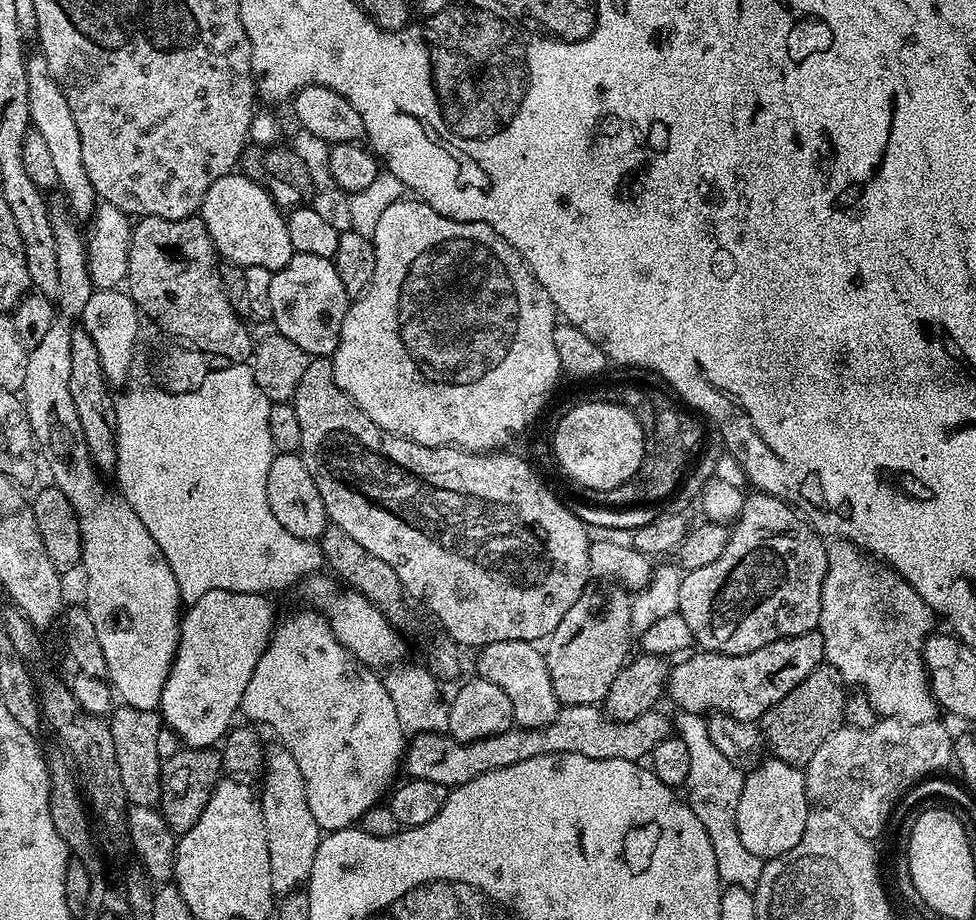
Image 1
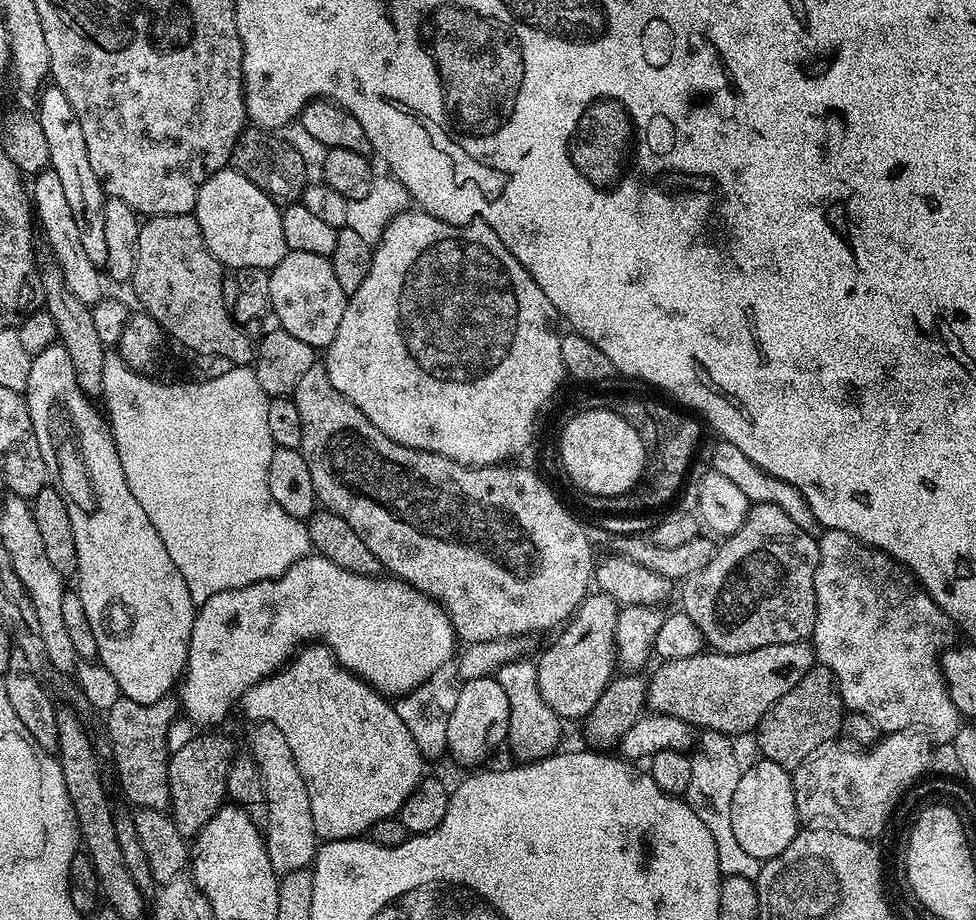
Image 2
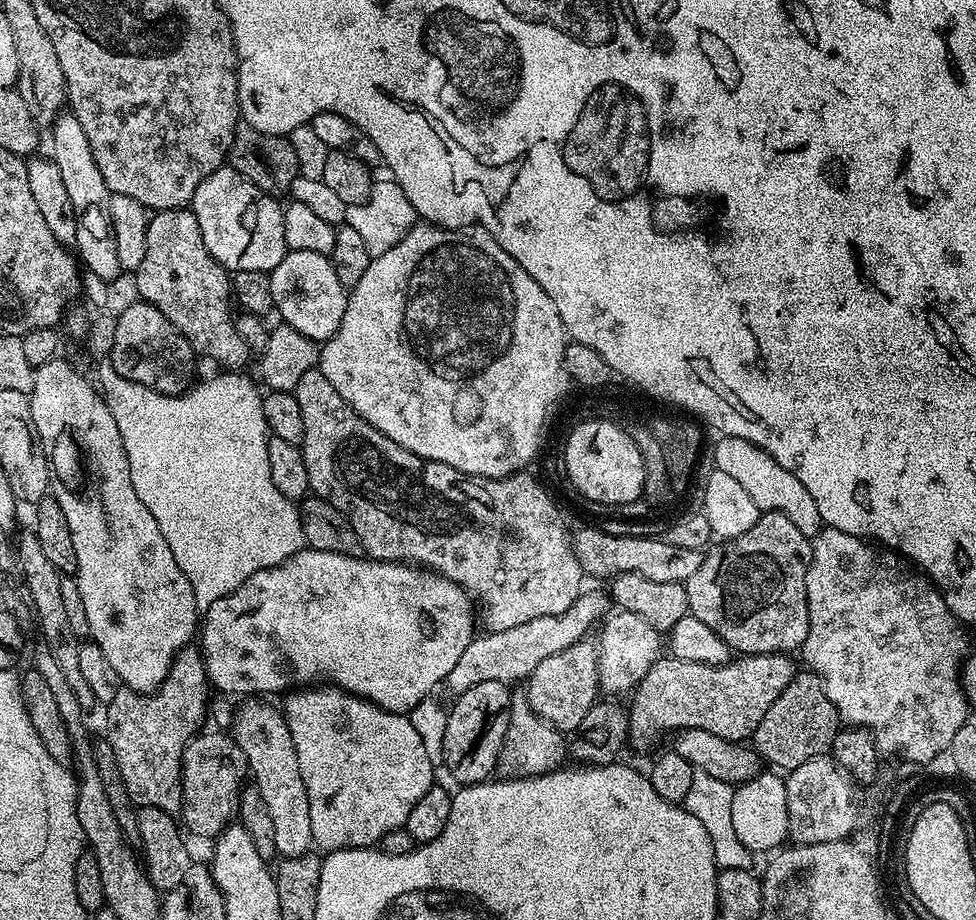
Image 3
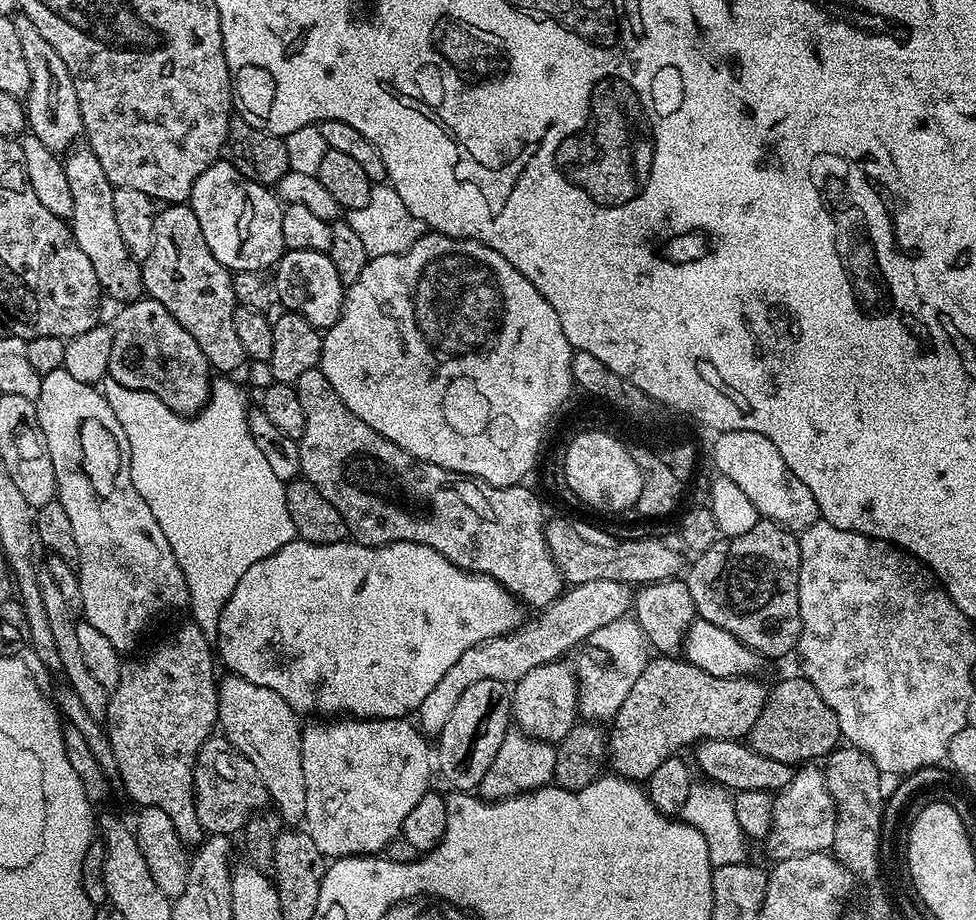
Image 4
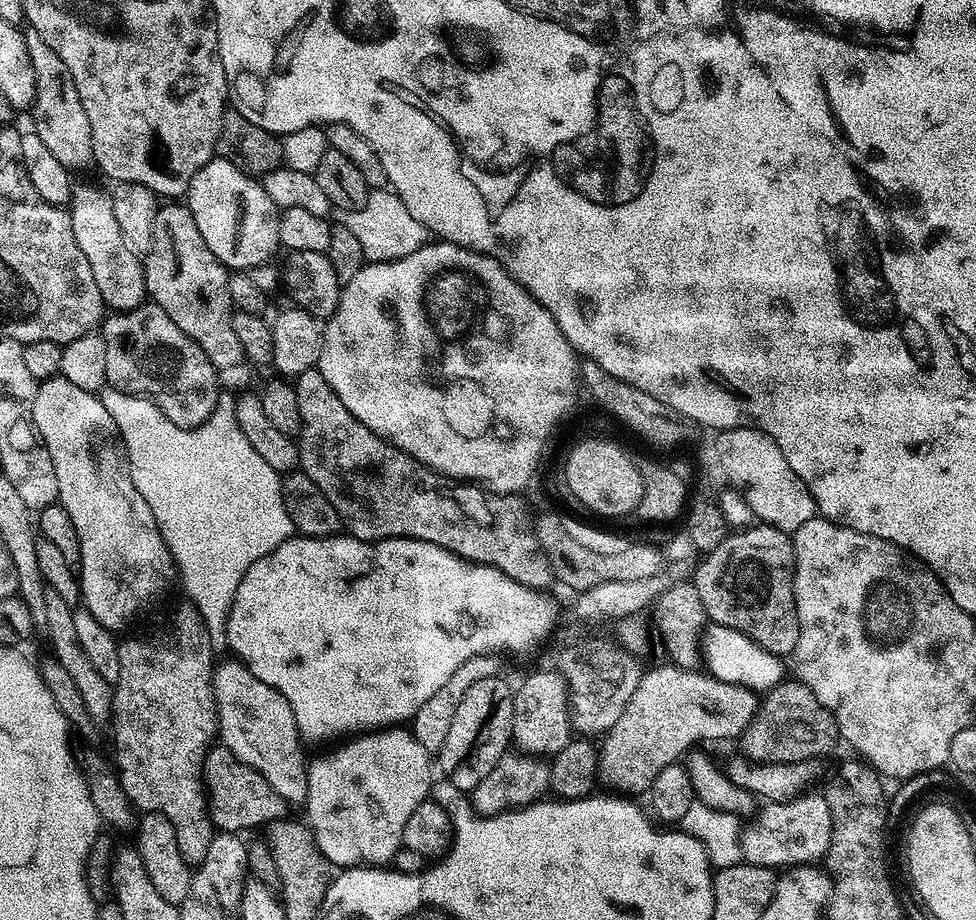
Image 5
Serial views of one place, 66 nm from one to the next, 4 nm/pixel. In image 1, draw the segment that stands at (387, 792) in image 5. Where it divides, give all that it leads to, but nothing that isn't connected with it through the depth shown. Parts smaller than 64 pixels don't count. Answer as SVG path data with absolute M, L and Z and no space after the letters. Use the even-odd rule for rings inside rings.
M307 611L296 612L285 620L283 617L273 627L272 638L262 658L258 658L250 682L246 682L240 712L248 715L245 717L249 721L272 728L275 739L290 750L294 762L298 762L298 770L302 770L302 782L306 782L310 814L314 814L314 822L318 822L321 830L330 833L353 827L366 810L385 799L397 779L396 771L399 773L402 768L406 733L398 722L398 713L383 679L338 642L328 620L319 611Z

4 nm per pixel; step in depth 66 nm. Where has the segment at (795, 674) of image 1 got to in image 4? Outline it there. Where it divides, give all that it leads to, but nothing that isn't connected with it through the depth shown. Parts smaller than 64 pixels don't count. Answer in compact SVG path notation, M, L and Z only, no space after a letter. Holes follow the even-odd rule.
M657 655L638 674L626 702L610 721L608 760L617 776L647 782L666 758L683 753L683 748L701 740L743 741L751 733L758 714L768 701L769 689L752 676L714 678L684 658Z

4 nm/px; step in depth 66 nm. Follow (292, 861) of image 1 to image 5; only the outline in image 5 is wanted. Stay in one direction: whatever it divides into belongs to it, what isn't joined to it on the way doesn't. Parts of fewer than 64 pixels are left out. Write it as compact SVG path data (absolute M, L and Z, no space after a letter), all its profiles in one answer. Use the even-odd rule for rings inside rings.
M236 658L215 665L212 697L216 699L216 723L223 747L232 751L246 766L258 770L258 774L262 774L268 785L289 805L303 805L308 764L304 760L305 745L294 722L290 702L286 702L284 695L274 690L274 686L266 686L262 678L254 678L247 666Z

